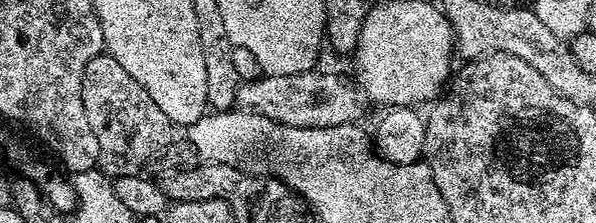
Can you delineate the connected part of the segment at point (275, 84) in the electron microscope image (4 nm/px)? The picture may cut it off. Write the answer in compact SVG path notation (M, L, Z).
M311 70L287 75L266 76L244 81L236 92L236 107L240 111L259 114L279 125L297 129L323 129L360 121L363 97L352 83L348 84L333 72Z

